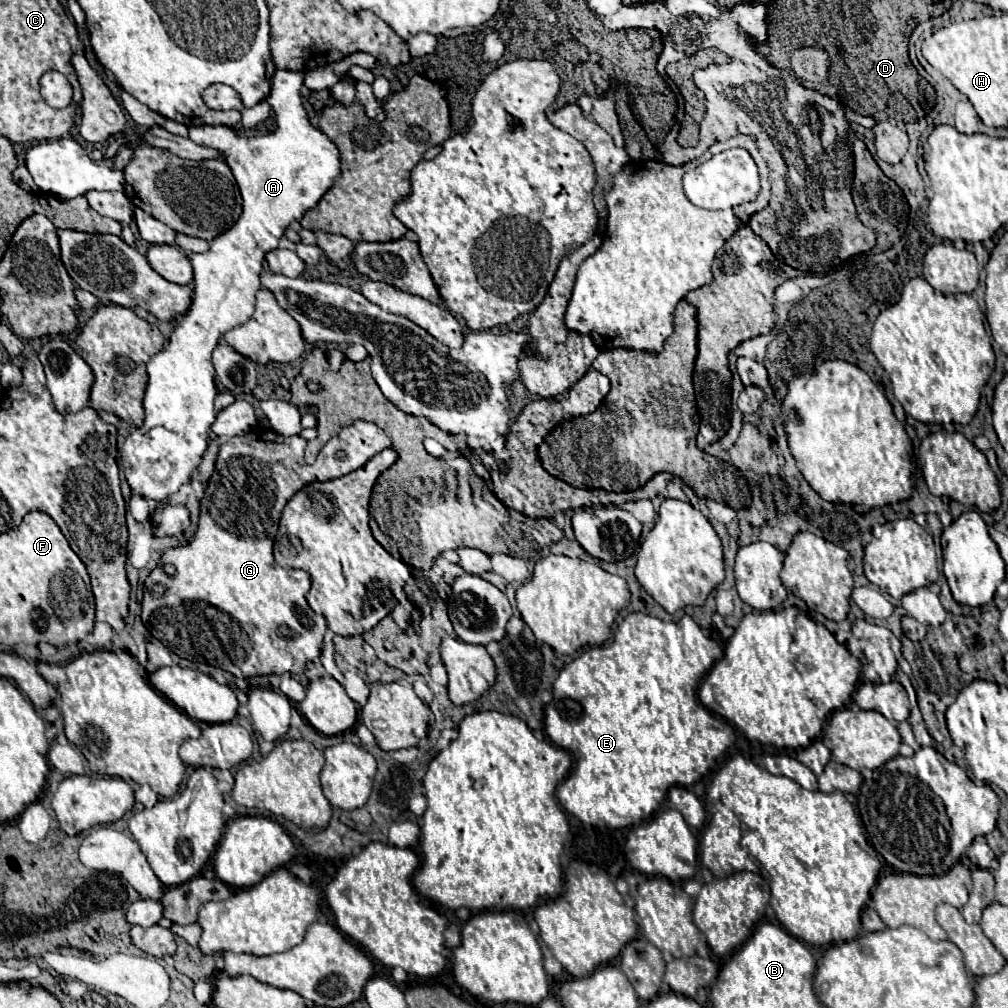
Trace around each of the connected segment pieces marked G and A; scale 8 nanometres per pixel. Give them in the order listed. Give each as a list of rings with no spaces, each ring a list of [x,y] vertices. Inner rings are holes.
[[[358,420],[352,426],[342,428],[338,436],[330,438],[324,444],[324,448],[320,450],[318,460],[312,466],[308,466],[304,462],[306,440],[302,436],[286,438],[268,428],[258,428],[250,434],[236,436],[234,440],[222,442],[218,458],[216,458],[216,470],[206,486],[202,502],[200,502],[198,530],[194,532],[192,540],[186,546],[176,546],[172,550],[166,550],[160,558],[160,564],[146,578],[146,590],[144,590],[144,602],[142,602],[142,622],[150,630],[150,634],[154,638],[158,638],[162,644],[166,644],[180,658],[196,660],[196,662],[206,660],[206,662],[220,666],[239,678],[285,672],[302,674],[307,662],[320,656],[322,638],[326,632],[326,628],[324,628],[326,620],[316,616],[316,612],[306,602],[306,592],[311,587],[310,574],[304,570],[288,572],[286,568],[274,564],[272,544],[274,544],[274,536],[278,530],[280,512],[282,512],[284,504],[288,502],[288,498],[292,498],[294,492],[298,492],[308,482],[334,480],[348,472],[354,472],[360,466],[364,466],[374,454],[382,452],[390,444],[392,442],[390,442],[388,434],[380,426],[376,426],[372,422],[364,422],[364,420]],[[338,448],[346,450],[344,462],[334,460],[334,452]],[[164,564],[176,566],[178,574],[168,576],[162,568]],[[298,652],[302,652],[304,658],[296,660]]]
[[[276,70],[272,78],[272,90],[266,100],[272,106],[272,110],[276,110],[274,136],[278,140],[250,140],[250,144],[244,144],[242,140],[238,140],[238,134],[230,130],[228,126],[192,126],[190,128],[190,138],[196,144],[210,146],[222,152],[226,164],[230,166],[240,186],[244,212],[228,232],[212,240],[208,252],[188,254],[192,268],[194,268],[194,294],[192,294],[190,308],[180,320],[180,324],[174,328],[166,348],[154,354],[148,362],[150,380],[148,380],[148,388],[144,396],[146,418],[144,418],[144,424],[126,438],[122,456],[120,456],[122,466],[124,466],[124,476],[132,492],[146,500],[166,504],[168,498],[176,494],[182,484],[190,482],[192,470],[196,470],[196,466],[202,460],[202,454],[208,448],[208,438],[210,438],[208,432],[216,420],[214,400],[216,400],[218,388],[214,380],[216,372],[212,364],[212,350],[216,348],[222,334],[248,322],[250,316],[254,314],[256,292],[260,288],[260,268],[262,268],[266,252],[278,246],[278,240],[284,236],[284,230],[290,226],[290,222],[300,220],[306,210],[314,208],[318,200],[326,194],[326,190],[340,176],[338,148],[330,142],[328,136],[324,136],[318,128],[312,128],[312,124],[308,122],[308,116],[300,98],[302,82],[304,82],[304,74],[292,72],[292,70]]]

